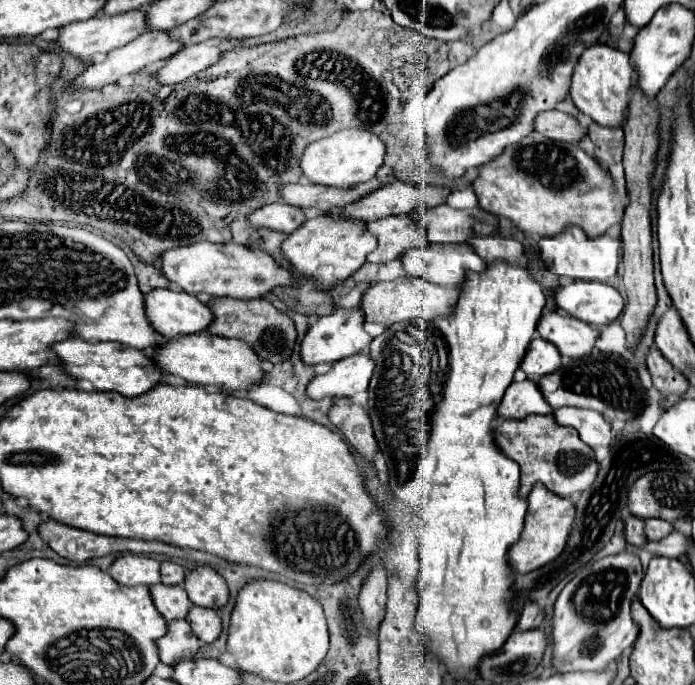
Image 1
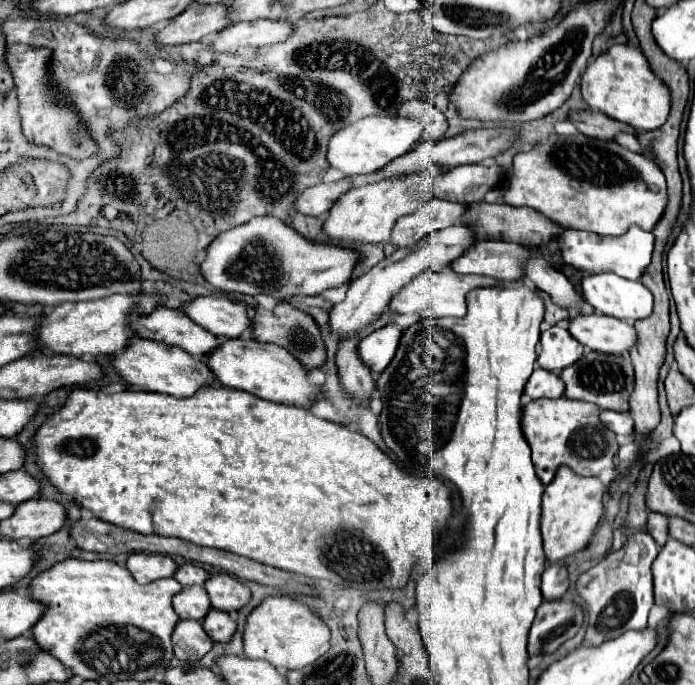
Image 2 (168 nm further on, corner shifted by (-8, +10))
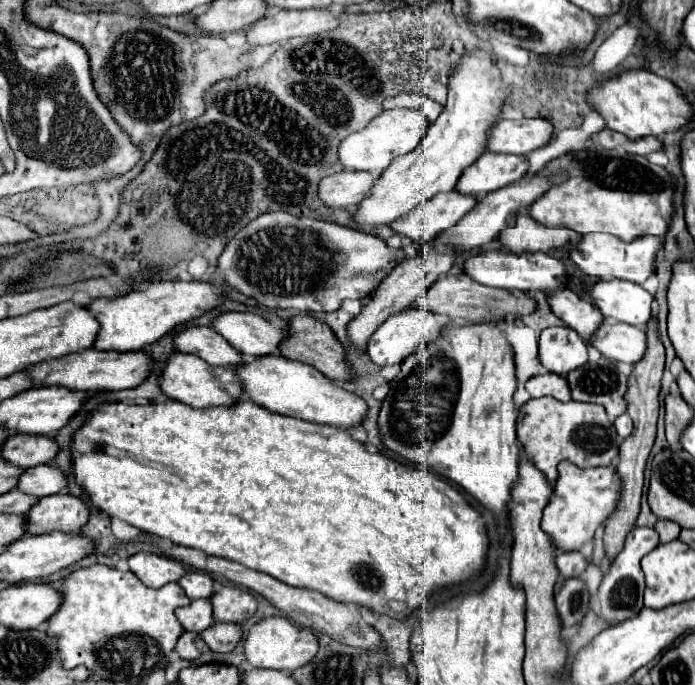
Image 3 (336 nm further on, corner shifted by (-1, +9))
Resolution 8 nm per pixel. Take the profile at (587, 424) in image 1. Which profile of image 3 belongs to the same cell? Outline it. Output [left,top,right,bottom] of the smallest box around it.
[614,413,632,439]

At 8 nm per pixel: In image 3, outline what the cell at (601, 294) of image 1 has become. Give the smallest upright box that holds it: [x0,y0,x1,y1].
[592,281,654,327]

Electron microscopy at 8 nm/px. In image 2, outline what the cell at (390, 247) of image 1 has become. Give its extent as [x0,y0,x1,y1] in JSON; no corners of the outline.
[391,198,463,248]

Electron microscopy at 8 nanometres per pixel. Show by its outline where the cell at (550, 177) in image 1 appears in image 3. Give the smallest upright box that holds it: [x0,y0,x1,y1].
[530,149,676,241]

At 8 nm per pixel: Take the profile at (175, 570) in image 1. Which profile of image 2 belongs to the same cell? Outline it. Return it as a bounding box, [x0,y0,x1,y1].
[175,562,207,586]

